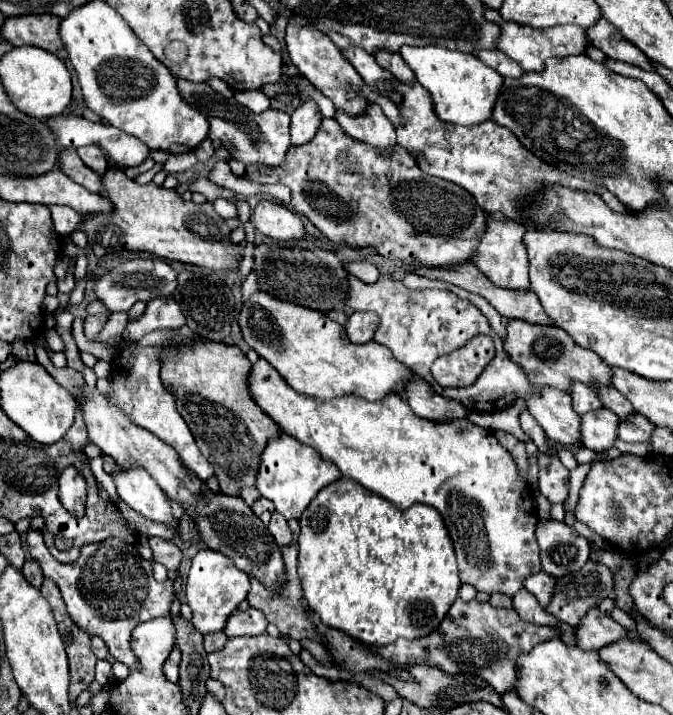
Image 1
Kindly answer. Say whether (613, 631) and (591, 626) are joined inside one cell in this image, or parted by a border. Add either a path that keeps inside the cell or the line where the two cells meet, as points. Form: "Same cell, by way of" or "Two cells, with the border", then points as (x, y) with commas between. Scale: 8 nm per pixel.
Same cell, by way of (602, 630)

